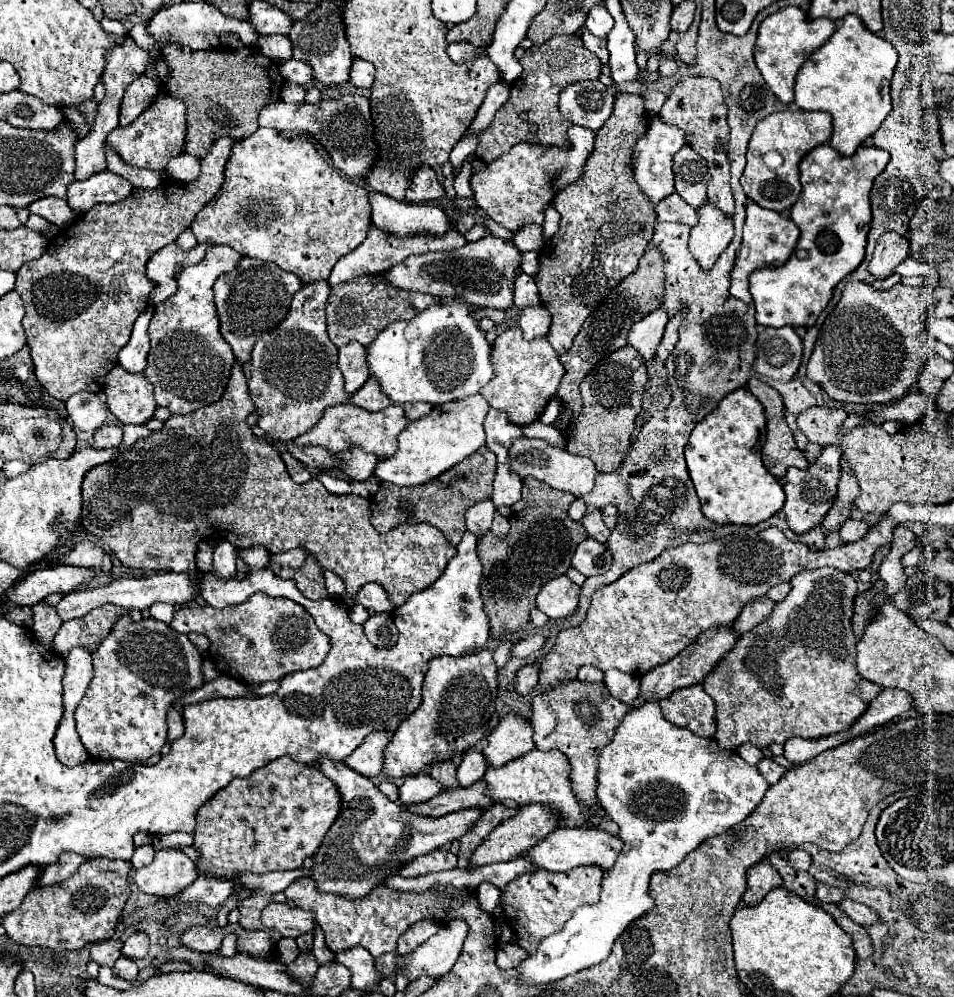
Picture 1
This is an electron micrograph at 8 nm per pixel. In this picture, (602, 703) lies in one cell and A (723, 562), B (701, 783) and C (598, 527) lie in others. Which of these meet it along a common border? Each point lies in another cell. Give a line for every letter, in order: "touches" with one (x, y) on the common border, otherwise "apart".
A: touches (560, 683)
B: touches (599, 754)
C: apart

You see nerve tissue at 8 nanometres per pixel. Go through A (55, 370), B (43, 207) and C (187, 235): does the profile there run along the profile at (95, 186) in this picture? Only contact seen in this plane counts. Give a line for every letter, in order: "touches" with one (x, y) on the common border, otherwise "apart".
A: touches (106, 203)
B: touches (70, 207)
C: apart

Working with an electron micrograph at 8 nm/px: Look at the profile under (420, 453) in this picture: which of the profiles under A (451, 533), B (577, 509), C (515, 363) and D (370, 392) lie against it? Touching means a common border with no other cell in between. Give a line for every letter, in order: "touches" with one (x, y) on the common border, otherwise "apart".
A: touches (434, 477)
B: apart
C: touches (485, 399)
D: apart

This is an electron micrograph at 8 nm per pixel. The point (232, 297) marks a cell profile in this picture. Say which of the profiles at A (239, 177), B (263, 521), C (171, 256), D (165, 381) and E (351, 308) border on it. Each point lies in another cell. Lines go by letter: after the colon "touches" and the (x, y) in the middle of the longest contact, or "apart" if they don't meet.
A: touches (277, 265)
B: touches (241, 363)
C: apart
D: touches (217, 310)
E: apart

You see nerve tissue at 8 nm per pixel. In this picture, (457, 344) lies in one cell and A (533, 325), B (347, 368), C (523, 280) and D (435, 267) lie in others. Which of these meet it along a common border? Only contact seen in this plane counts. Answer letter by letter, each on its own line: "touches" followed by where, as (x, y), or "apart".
A: apart
B: touches (366, 363)
C: apart
D: touches (464, 302)

